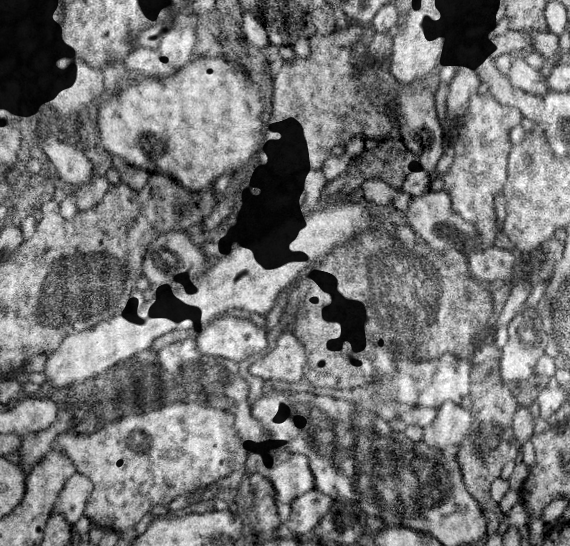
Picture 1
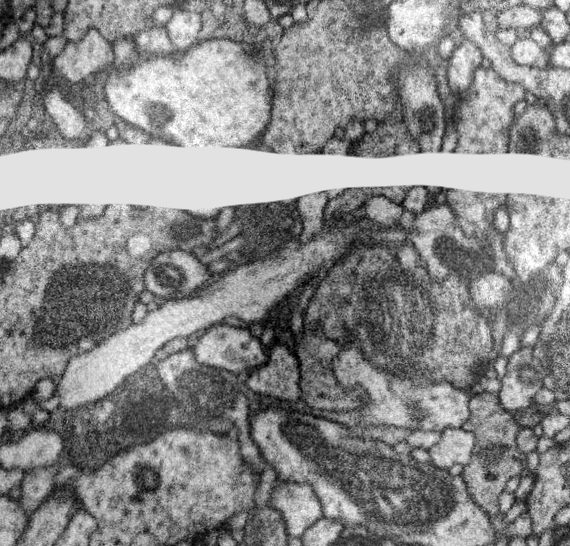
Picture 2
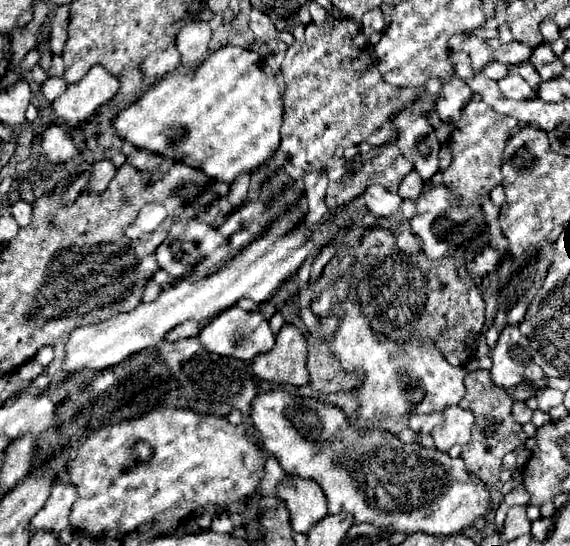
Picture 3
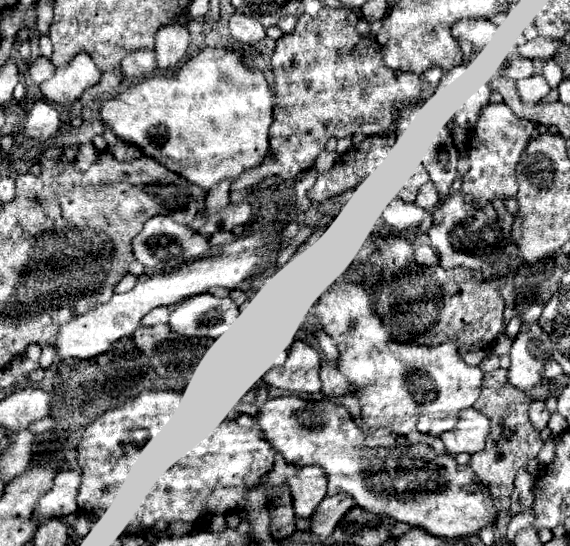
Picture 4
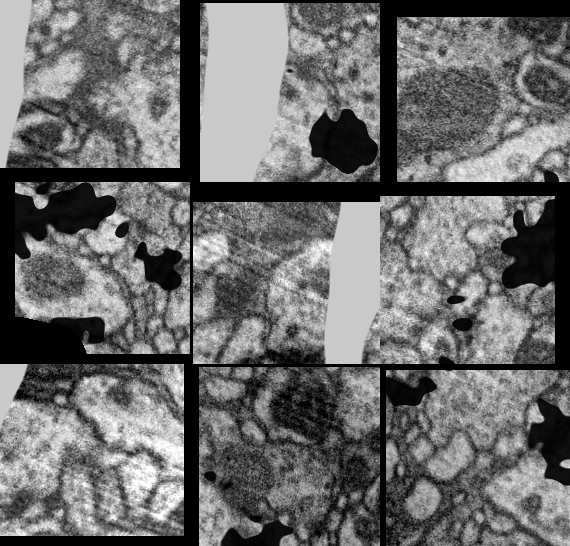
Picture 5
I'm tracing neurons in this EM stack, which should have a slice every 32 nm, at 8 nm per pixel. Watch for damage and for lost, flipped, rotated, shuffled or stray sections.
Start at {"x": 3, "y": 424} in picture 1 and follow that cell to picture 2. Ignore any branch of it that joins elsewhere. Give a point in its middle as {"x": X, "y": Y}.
{"x": 41, "y": 448}

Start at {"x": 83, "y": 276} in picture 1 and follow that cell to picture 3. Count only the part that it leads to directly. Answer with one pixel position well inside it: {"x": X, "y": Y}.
{"x": 81, "y": 261}

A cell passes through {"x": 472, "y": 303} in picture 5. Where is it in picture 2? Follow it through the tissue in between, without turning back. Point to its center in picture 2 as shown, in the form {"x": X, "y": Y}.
{"x": 461, "y": 67}

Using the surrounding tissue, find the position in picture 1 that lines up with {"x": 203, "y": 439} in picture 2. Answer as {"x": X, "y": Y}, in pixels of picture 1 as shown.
{"x": 200, "y": 412}

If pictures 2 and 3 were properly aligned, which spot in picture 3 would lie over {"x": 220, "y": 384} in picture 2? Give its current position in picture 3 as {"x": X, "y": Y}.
{"x": 227, "y": 372}

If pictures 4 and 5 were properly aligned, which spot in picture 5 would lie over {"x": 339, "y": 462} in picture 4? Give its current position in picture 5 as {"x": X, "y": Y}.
{"x": 166, "y": 450}

